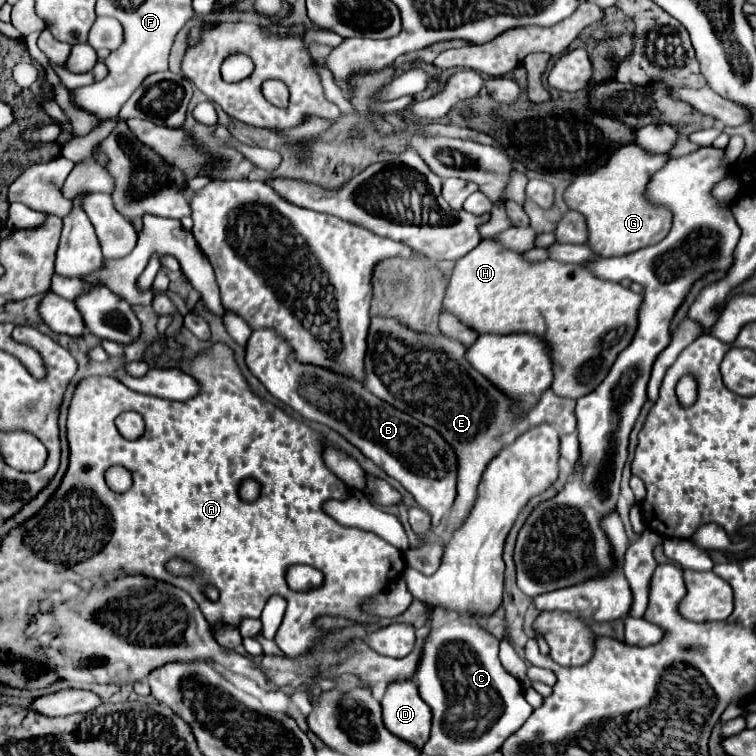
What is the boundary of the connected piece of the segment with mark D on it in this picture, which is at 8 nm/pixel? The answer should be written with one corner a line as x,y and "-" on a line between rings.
395,680
381,700
383,722
395,736
421,748
431,730
431,708
421,700
415,680

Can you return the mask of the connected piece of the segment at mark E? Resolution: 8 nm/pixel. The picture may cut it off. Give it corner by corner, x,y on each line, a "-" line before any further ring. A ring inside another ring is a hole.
371,318
371,330
367,336
365,356
365,384
377,398
421,420
423,424
441,432
441,436
453,444
459,458
457,500
451,516
449,530
457,528
469,514
477,484
489,460
501,450
501,436
519,428
521,432
541,422
553,424
561,434
571,434
577,428
575,402
571,398
559,398
547,390
539,404
527,414
529,424
519,424
519,418
511,416
511,402
493,388
479,372
475,372
465,360
465,346
447,336
427,336
405,328
391,318

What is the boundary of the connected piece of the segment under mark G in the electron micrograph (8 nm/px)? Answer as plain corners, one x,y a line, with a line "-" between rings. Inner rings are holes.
635,144
617,148
597,172
577,176
565,190
563,200
569,210
577,210
587,220
587,244
597,256
623,256
633,250
653,246
663,240
671,228
671,214
665,208
655,208
643,198
645,184
651,174
667,162
665,154
647,154

